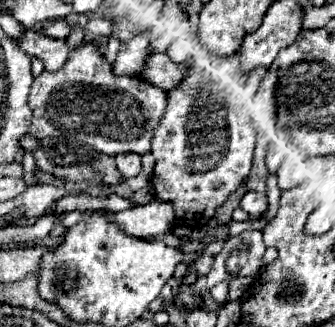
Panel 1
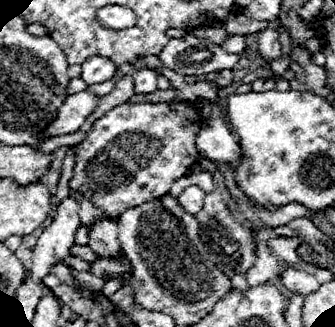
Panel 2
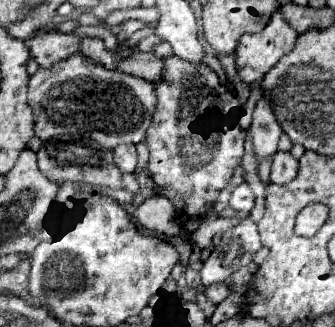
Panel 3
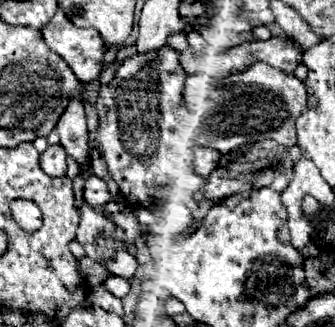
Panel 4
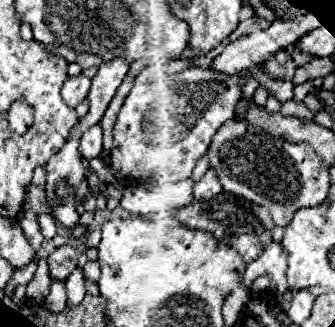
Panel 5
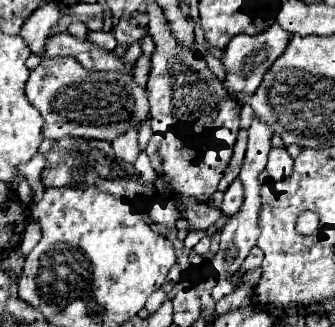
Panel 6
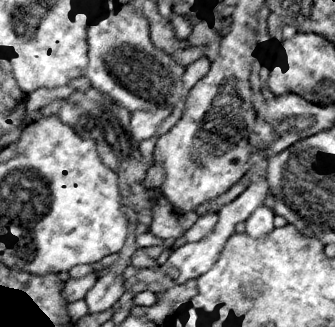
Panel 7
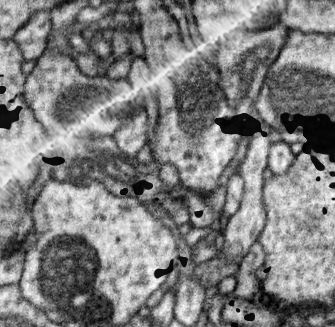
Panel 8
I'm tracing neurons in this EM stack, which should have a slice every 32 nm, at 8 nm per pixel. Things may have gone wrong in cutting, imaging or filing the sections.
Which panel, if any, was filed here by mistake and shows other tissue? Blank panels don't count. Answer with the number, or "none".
none

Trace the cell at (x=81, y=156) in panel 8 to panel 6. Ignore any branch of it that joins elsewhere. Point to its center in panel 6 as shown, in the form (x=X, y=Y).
(x=80, y=163)

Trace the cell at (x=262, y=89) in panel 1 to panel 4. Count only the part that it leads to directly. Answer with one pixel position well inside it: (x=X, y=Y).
(x=71, y=128)

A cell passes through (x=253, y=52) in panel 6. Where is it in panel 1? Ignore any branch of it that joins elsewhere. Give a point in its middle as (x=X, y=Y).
(x=284, y=21)

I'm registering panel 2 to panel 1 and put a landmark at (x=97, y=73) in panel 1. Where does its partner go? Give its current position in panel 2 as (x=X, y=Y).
(x=144, y=281)

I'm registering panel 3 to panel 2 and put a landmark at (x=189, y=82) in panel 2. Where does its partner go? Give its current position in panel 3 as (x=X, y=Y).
(x=216, y=233)

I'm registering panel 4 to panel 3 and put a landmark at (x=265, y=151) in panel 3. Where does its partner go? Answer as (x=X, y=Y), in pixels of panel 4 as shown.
(x=70, y=145)

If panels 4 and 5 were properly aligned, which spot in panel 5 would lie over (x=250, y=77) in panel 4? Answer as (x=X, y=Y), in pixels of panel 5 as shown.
(x=290, y=148)

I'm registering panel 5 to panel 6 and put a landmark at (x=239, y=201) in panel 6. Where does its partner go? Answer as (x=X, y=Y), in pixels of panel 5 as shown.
(x=87, y=143)

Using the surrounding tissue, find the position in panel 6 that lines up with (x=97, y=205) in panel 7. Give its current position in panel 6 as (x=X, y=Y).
(x=131, y=237)

